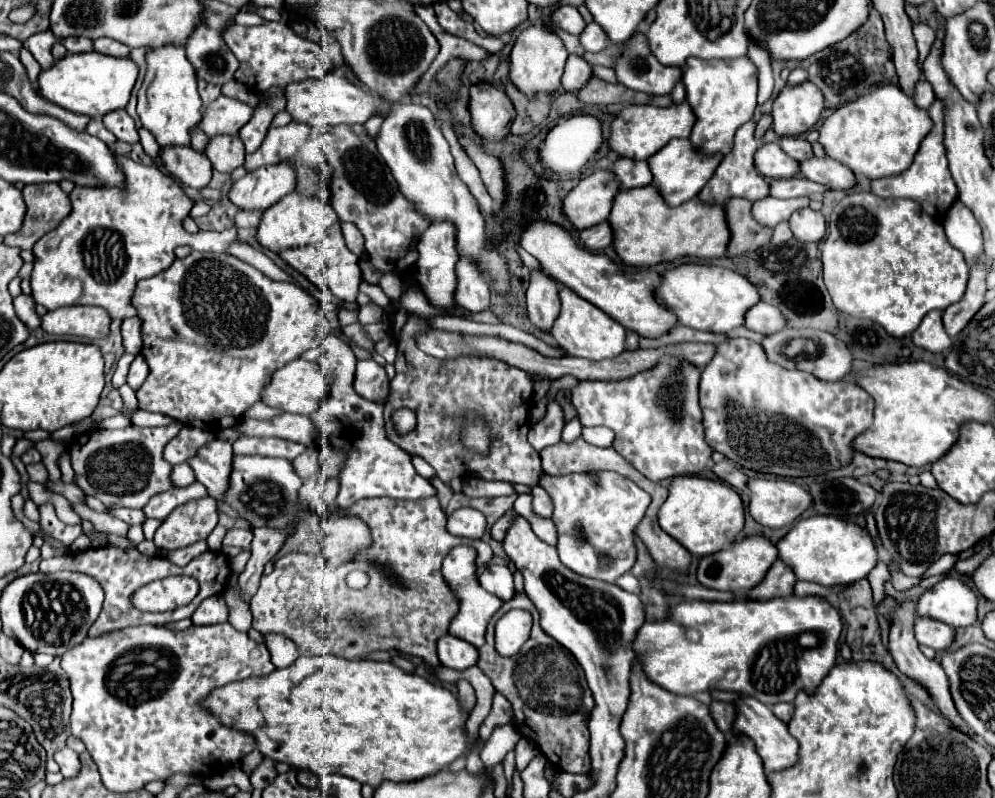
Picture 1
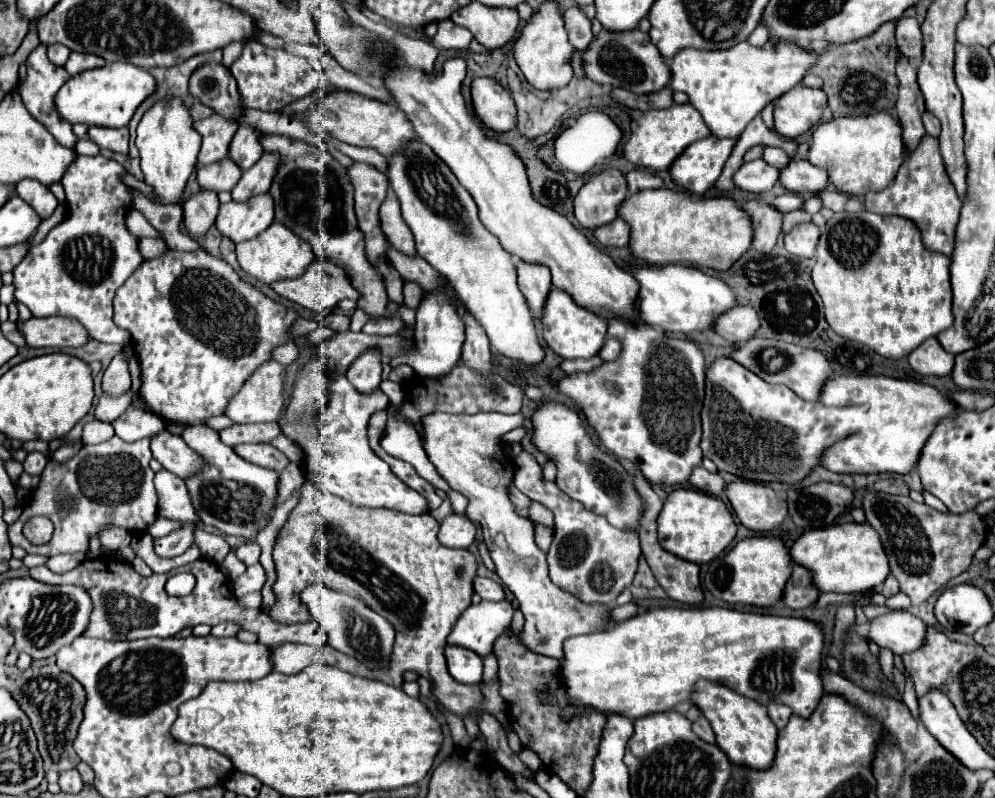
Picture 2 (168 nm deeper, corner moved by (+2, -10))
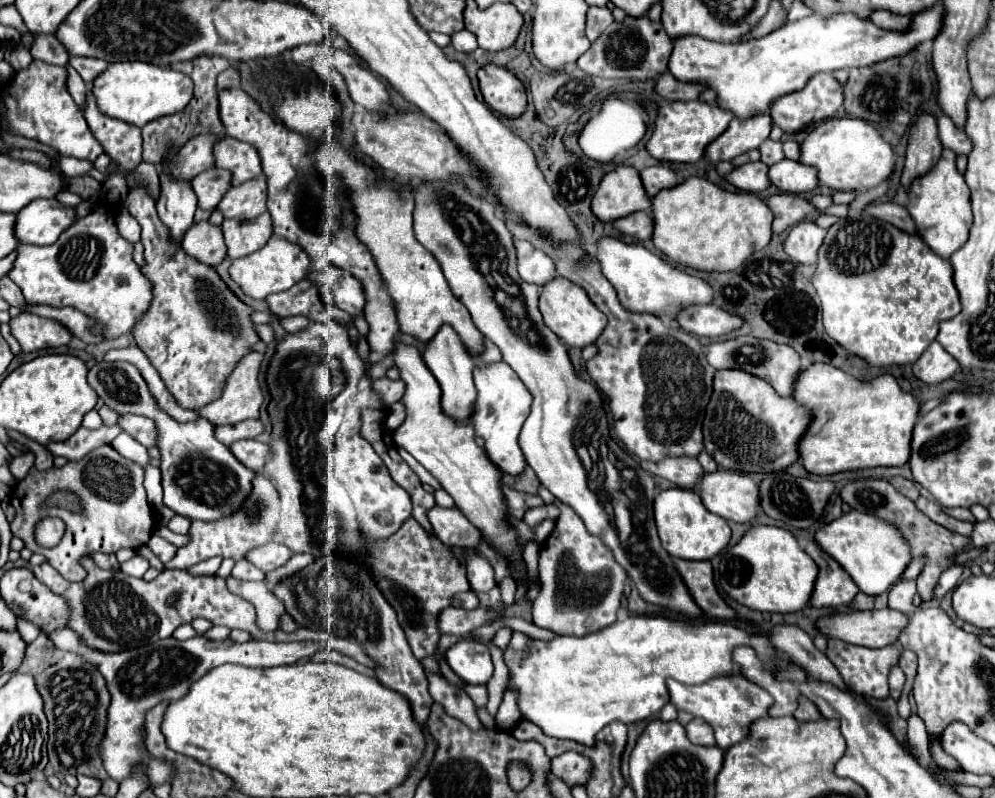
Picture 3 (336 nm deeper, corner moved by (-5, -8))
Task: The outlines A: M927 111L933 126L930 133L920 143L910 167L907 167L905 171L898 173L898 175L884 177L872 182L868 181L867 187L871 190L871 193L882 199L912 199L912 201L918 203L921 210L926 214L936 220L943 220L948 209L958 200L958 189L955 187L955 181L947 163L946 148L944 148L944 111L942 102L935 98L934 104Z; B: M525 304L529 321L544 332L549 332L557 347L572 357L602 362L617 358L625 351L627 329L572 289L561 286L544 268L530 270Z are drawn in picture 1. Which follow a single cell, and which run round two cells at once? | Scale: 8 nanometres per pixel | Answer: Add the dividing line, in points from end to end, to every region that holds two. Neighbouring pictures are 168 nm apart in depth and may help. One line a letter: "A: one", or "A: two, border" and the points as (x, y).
A: one
B: two, border (561, 286), (558, 291), (560, 307), (557, 316), (549, 328), (549, 332)

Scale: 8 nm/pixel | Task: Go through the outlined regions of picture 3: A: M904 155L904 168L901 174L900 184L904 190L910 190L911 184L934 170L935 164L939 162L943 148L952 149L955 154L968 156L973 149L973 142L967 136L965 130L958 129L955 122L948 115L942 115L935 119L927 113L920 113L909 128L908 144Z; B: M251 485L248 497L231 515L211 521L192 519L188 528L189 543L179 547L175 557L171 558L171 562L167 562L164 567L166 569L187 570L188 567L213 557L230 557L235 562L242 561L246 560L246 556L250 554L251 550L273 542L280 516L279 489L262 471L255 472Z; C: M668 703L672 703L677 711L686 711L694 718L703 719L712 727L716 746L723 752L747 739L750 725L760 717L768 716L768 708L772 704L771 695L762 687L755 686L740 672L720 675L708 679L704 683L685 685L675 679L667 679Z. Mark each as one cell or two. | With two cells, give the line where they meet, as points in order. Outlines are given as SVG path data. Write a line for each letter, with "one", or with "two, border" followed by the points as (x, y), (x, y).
A: two, border (936, 119), (937, 134), (944, 147)
B: one
C: one

